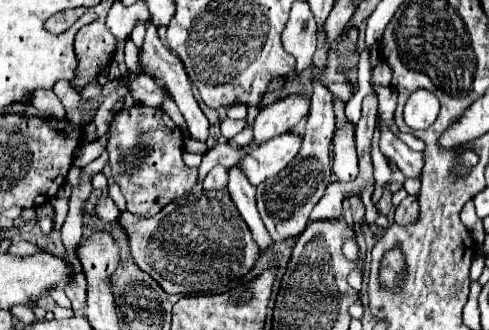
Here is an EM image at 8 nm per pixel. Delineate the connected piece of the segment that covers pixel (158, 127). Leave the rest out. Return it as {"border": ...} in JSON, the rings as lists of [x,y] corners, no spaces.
{"border":[[[133,105],[131,109],[119,111],[113,117],[113,121],[109,125],[109,143],[107,143],[109,165],[111,165],[113,181],[121,187],[121,193],[127,201],[129,213],[135,213],[139,217],[157,215],[161,211],[161,207],[165,207],[173,199],[181,197],[183,193],[187,193],[195,185],[197,169],[187,167],[183,163],[183,159],[181,159],[183,151],[181,149],[183,149],[183,133],[181,133],[181,129],[175,127],[173,119],[167,113],[163,113],[161,109],[147,107],[147,105]]]}

